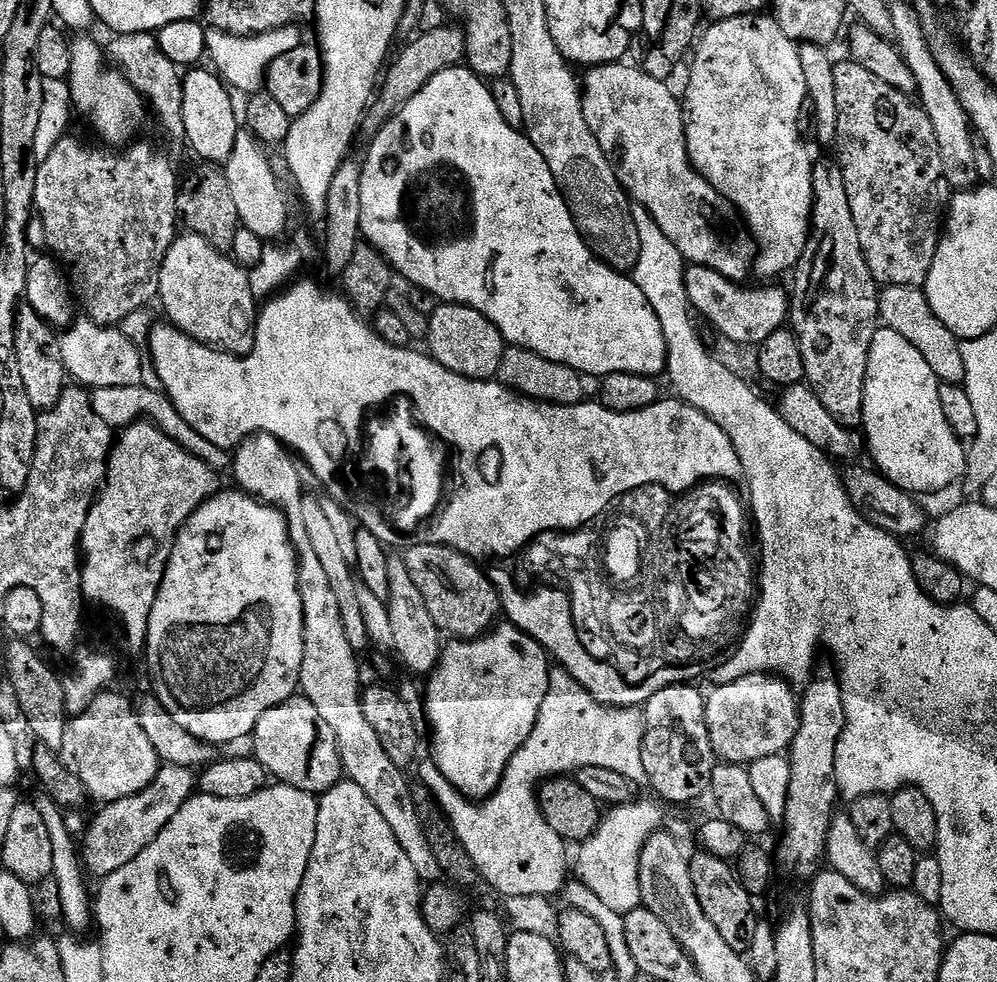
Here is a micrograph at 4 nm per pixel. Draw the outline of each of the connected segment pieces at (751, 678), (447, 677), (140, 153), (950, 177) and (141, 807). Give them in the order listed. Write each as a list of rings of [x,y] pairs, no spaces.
[[[755,672],[711,690],[706,696],[706,726],[712,751],[723,763],[747,766],[758,758],[787,753],[800,725],[798,696],[787,680]]]
[[[511,622],[501,623],[495,630],[474,640],[453,639],[451,643],[441,651],[440,663],[431,673],[423,697],[432,736],[430,756],[461,795],[479,802],[494,795],[506,774],[510,758],[514,758],[522,742],[530,738],[530,730],[534,730],[534,722],[538,722],[538,710],[542,710],[542,698],[546,698],[548,689],[550,657],[534,637],[526,635]]]
[[[65,134],[56,146],[47,155],[46,160],[38,165],[36,181],[34,182],[34,198],[36,199],[35,215],[38,224],[44,227],[44,240],[48,243],[47,251],[54,254],[56,260],[70,273],[71,289],[74,293],[75,303],[82,309],[83,315],[94,324],[101,326],[118,326],[122,321],[134,312],[147,309],[148,303],[155,301],[160,295],[160,267],[170,250],[170,246],[178,235],[178,213],[176,211],[176,193],[178,191],[178,176],[172,173],[168,160],[160,152],[147,148],[141,142],[133,142],[123,150],[104,150],[99,152],[88,144],[79,144],[71,140],[71,135]]]
[[[893,3],[891,10],[894,18],[894,43],[900,49],[906,66],[910,66],[910,74],[914,74],[918,103],[930,118],[930,126],[934,126],[934,142],[938,142],[938,158],[942,158],[942,174],[948,180],[949,189],[971,190],[981,183],[977,163],[974,162],[978,144],[974,139],[972,123],[968,121],[968,115],[962,110],[958,96],[954,94],[948,79],[937,64],[929,33],[920,23],[913,5],[911,8],[908,4]]]
[[[164,764],[146,790],[130,798],[115,800],[113,804],[104,804],[101,812],[93,818],[84,836],[84,844],[82,840],[83,867],[91,875],[93,872],[97,878],[103,878],[134,862],[134,858],[138,858],[138,854],[142,854],[142,850],[146,850],[146,846],[150,846],[150,842],[154,842],[154,838],[166,830],[174,814],[186,806],[197,788],[198,776],[193,769]]]

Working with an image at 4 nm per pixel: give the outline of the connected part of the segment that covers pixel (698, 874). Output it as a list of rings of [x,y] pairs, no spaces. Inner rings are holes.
[[[703,850],[697,853],[696,857],[693,855],[689,859],[688,865],[698,902],[702,902],[702,910],[706,910],[706,918],[710,918],[710,923],[717,928],[718,934],[722,934],[722,939],[726,941],[726,946],[730,946],[730,950],[748,954],[758,921],[758,914],[752,909],[754,897],[742,886],[735,867],[729,861]]]

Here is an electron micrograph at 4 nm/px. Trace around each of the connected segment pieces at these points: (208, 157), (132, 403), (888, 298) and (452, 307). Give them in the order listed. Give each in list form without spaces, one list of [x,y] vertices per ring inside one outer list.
[[[196,66],[183,73],[184,101],[182,118],[184,119],[183,139],[201,156],[201,161],[212,166],[228,163],[234,150],[236,135],[242,130],[242,124],[236,121],[236,108],[232,105],[233,93],[215,71],[204,66]]]
[[[140,384],[134,386],[98,387],[89,393],[94,412],[108,428],[123,430],[129,425],[137,423],[145,418],[156,424],[170,438],[174,438],[190,454],[194,454],[200,461],[210,466],[212,471],[223,474],[227,473],[232,466],[233,453],[226,448],[215,446],[203,438],[180,414],[178,414],[172,400],[163,392],[150,390]]]
[[[906,286],[885,287],[880,292],[880,319],[883,327],[894,330],[926,358],[930,370],[940,379],[941,384],[963,385],[966,366],[962,362],[960,340],[942,322],[938,322],[938,314],[930,310],[930,302],[923,288],[907,288]]]
[[[437,303],[431,316],[428,317],[427,351],[446,370],[471,380],[491,380],[496,375],[502,362],[502,354],[506,347],[503,334],[496,329],[478,310],[469,304]]]

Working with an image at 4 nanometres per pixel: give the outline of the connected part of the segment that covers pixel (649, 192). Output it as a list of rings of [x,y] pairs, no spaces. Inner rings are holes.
[[[617,62],[614,64],[601,64],[592,66],[587,69],[588,77],[582,80],[582,110],[586,118],[586,126],[590,128],[594,134],[594,138],[598,140],[598,146],[602,146],[602,154],[606,154],[608,161],[612,163],[612,168],[616,171],[618,182],[623,186],[624,191],[635,203],[640,204],[650,214],[650,218],[654,218],[654,222],[658,222],[658,226],[662,226],[662,234],[666,234],[666,238],[670,238],[670,242],[674,242],[674,246],[678,246],[678,250],[683,254],[685,261],[689,265],[701,264],[710,270],[714,270],[718,274],[722,274],[727,280],[744,282],[744,280],[753,271],[757,247],[756,242],[752,238],[752,233],[748,231],[741,215],[732,207],[722,194],[718,194],[718,190],[714,190],[714,186],[710,186],[710,182],[704,175],[692,165],[691,158],[688,157],[688,147],[686,146],[686,134],[684,133],[684,110],[681,101],[667,87],[665,81],[654,78],[650,74],[646,74],[643,67],[636,66],[631,68],[628,62]]]

